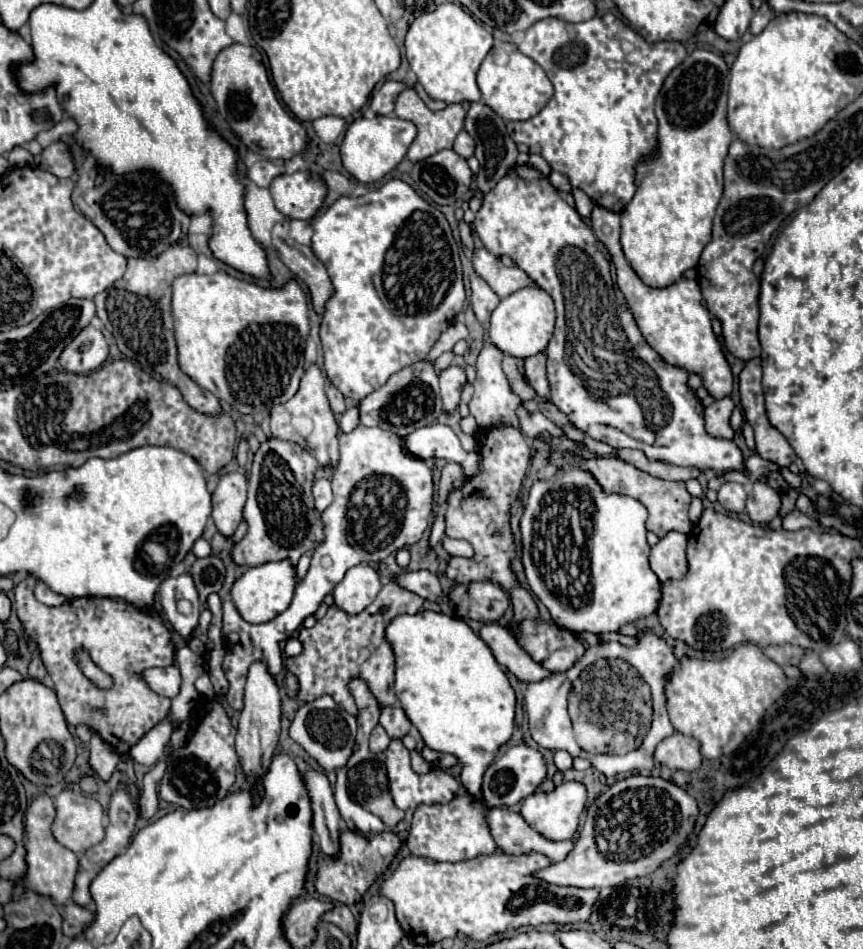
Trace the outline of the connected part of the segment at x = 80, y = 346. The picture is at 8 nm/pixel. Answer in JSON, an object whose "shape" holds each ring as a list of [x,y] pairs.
{"shape":[[[87,325],[61,353],[59,365],[69,373],[91,373],[105,363],[109,355],[107,341],[99,329]]]}

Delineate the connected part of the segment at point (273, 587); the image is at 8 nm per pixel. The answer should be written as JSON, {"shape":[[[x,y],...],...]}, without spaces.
{"shape":[[[273,561],[273,563],[265,563],[261,567],[251,567],[247,569],[247,573],[243,573],[231,587],[231,599],[239,611],[239,615],[251,623],[251,625],[259,625],[259,623],[267,623],[273,617],[277,617],[279,613],[283,613],[291,599],[293,599],[293,591],[295,591],[295,569],[289,561]]]}

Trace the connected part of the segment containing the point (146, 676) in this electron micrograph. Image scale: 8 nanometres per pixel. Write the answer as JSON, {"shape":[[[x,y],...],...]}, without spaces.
{"shape":[[[177,665],[171,667],[163,667],[163,669],[145,669],[143,673],[143,681],[149,685],[151,691],[155,691],[157,695],[163,697],[175,697],[179,693],[181,687],[181,673],[177,669]]]}

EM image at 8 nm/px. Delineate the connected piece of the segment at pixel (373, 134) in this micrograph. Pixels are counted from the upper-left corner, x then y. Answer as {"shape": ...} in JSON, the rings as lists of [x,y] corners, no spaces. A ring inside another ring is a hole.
{"shape":[[[373,117],[373,119],[355,119],[345,133],[341,143],[341,161],[343,167],[359,183],[375,183],[391,173],[407,155],[409,145],[417,135],[417,127],[411,121],[399,117]]]}

